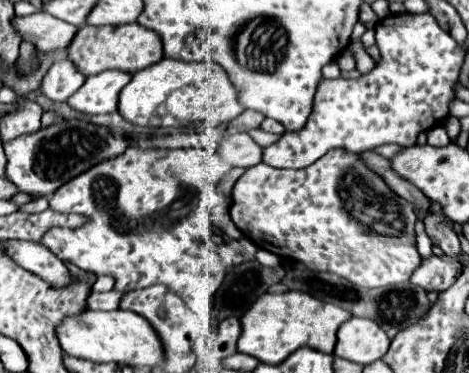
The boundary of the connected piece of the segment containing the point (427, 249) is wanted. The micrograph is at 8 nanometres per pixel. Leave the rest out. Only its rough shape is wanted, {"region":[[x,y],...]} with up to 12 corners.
{"region":[[417,221],[417,249],[419,255],[431,257],[431,239],[423,229],[423,221]]}

